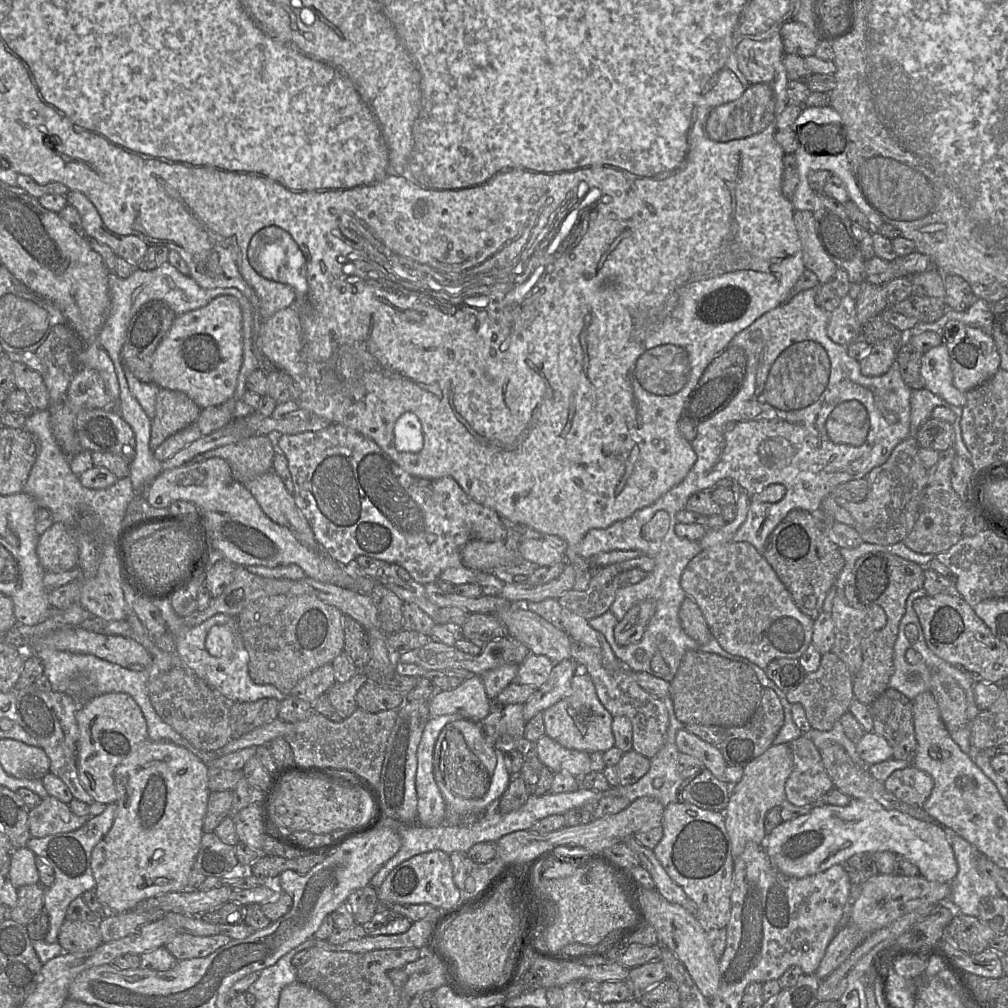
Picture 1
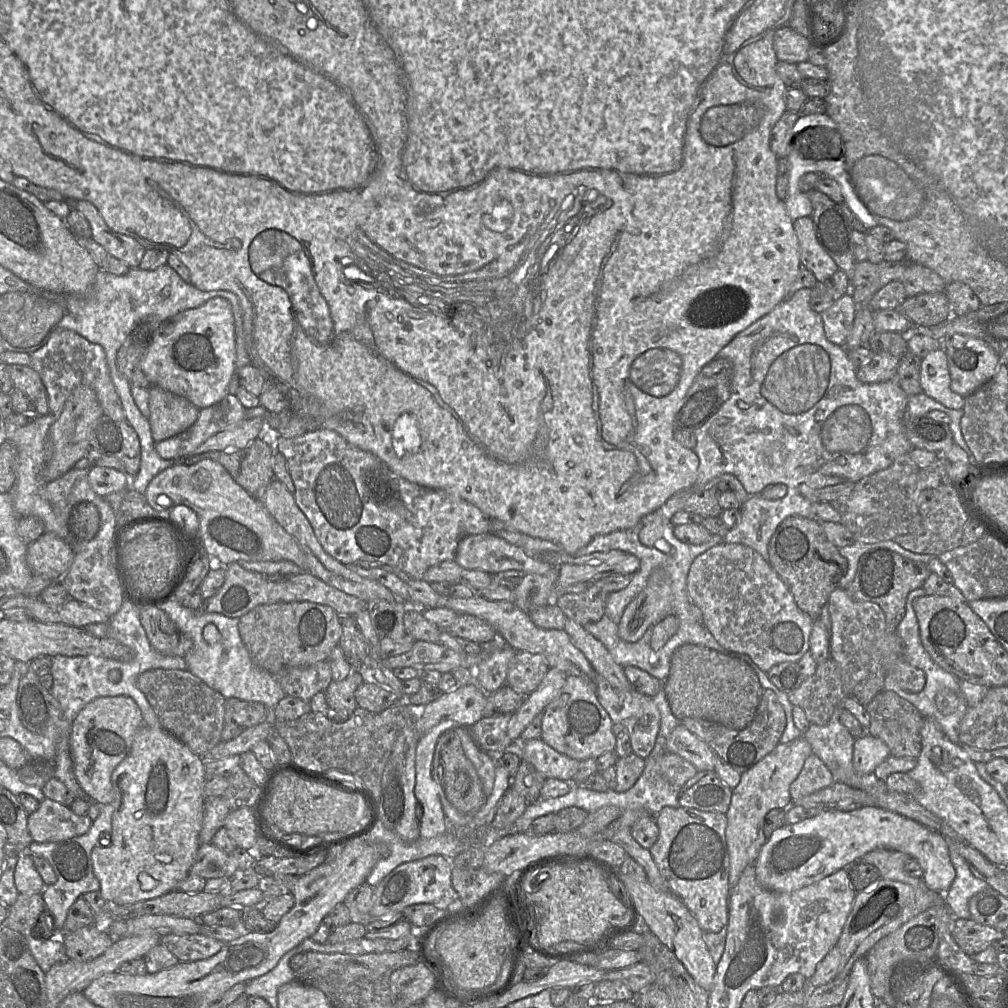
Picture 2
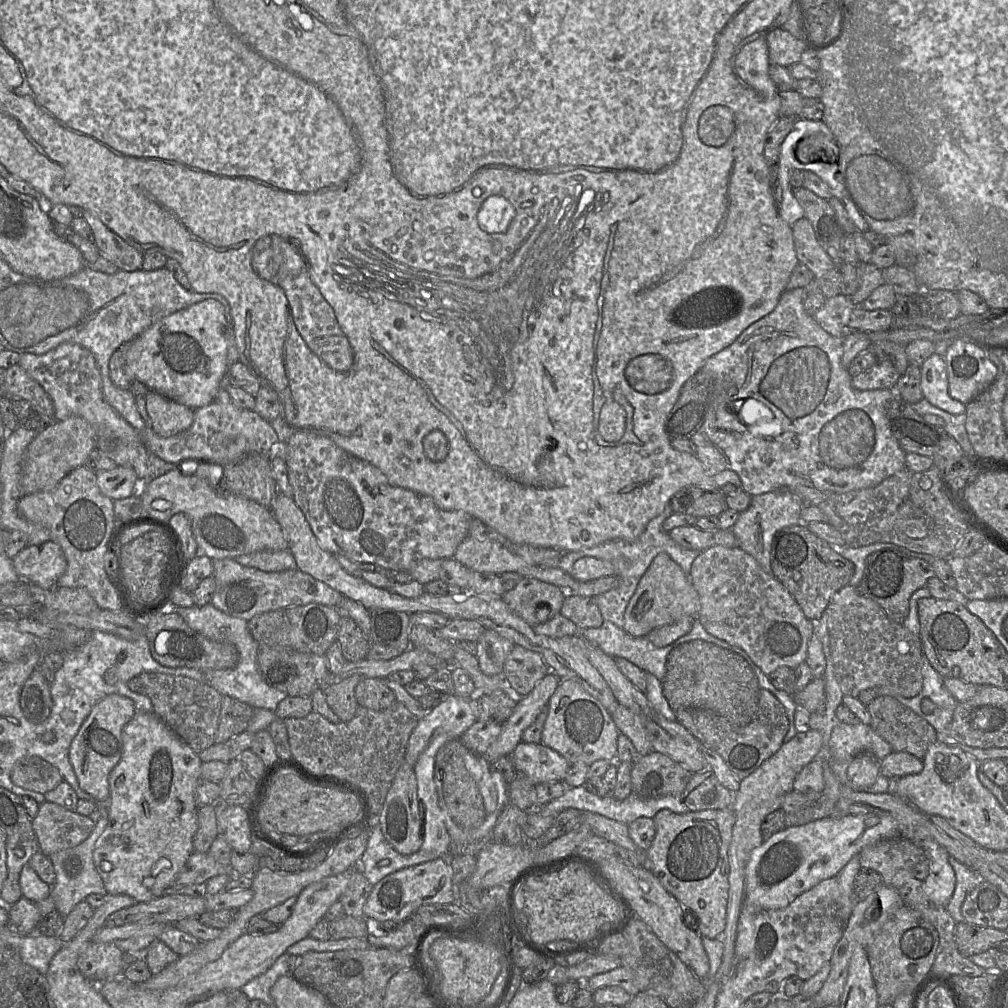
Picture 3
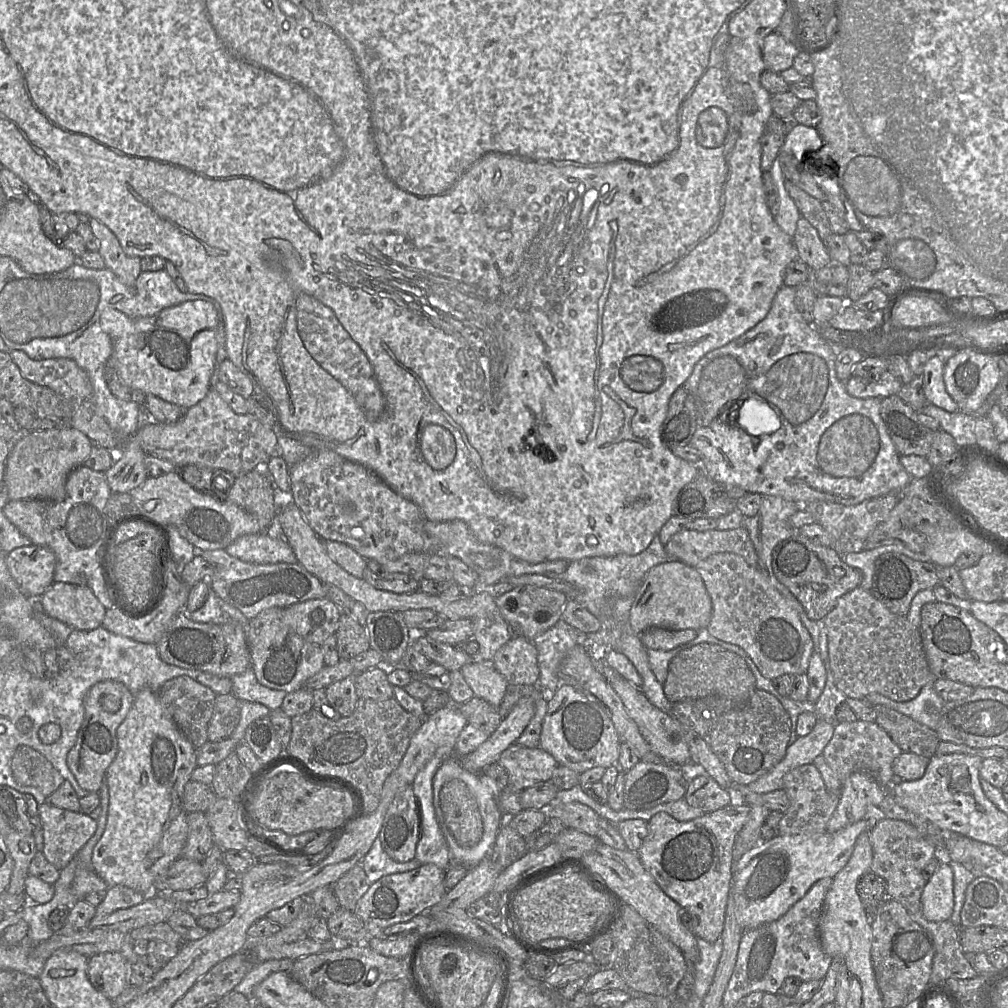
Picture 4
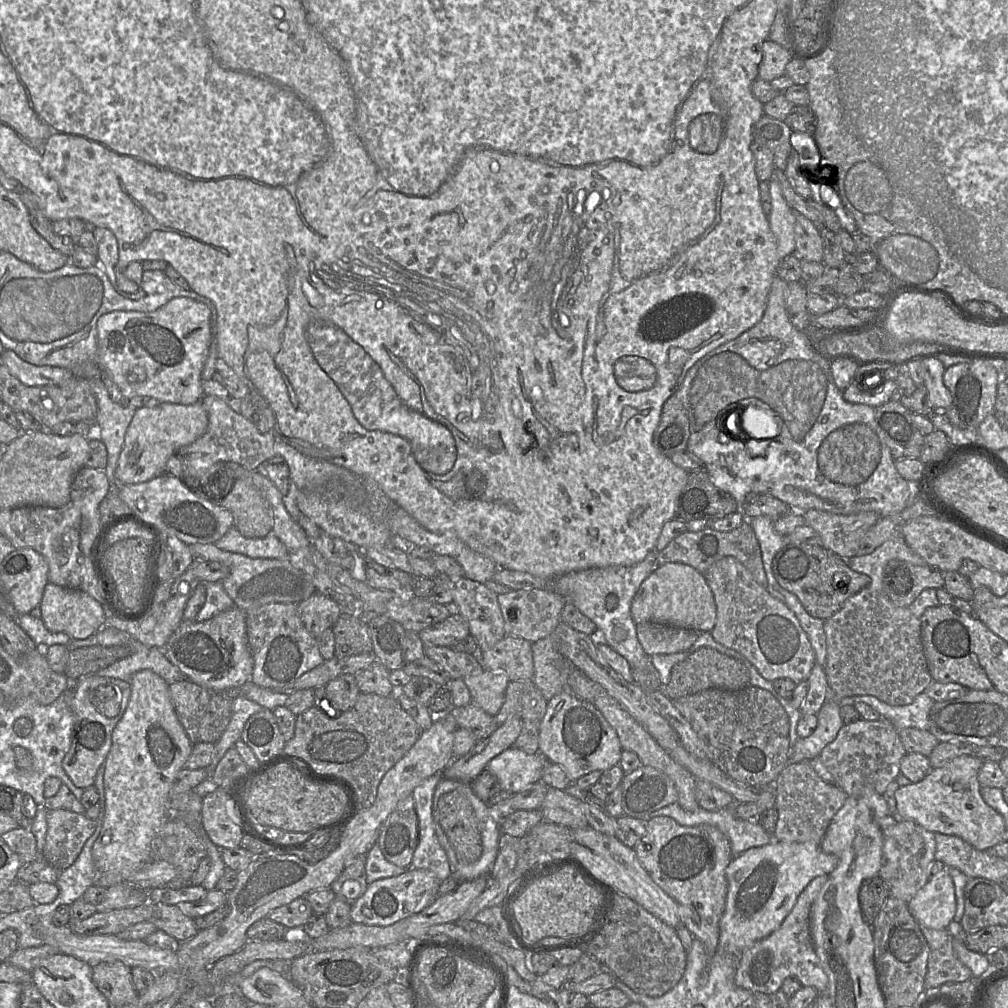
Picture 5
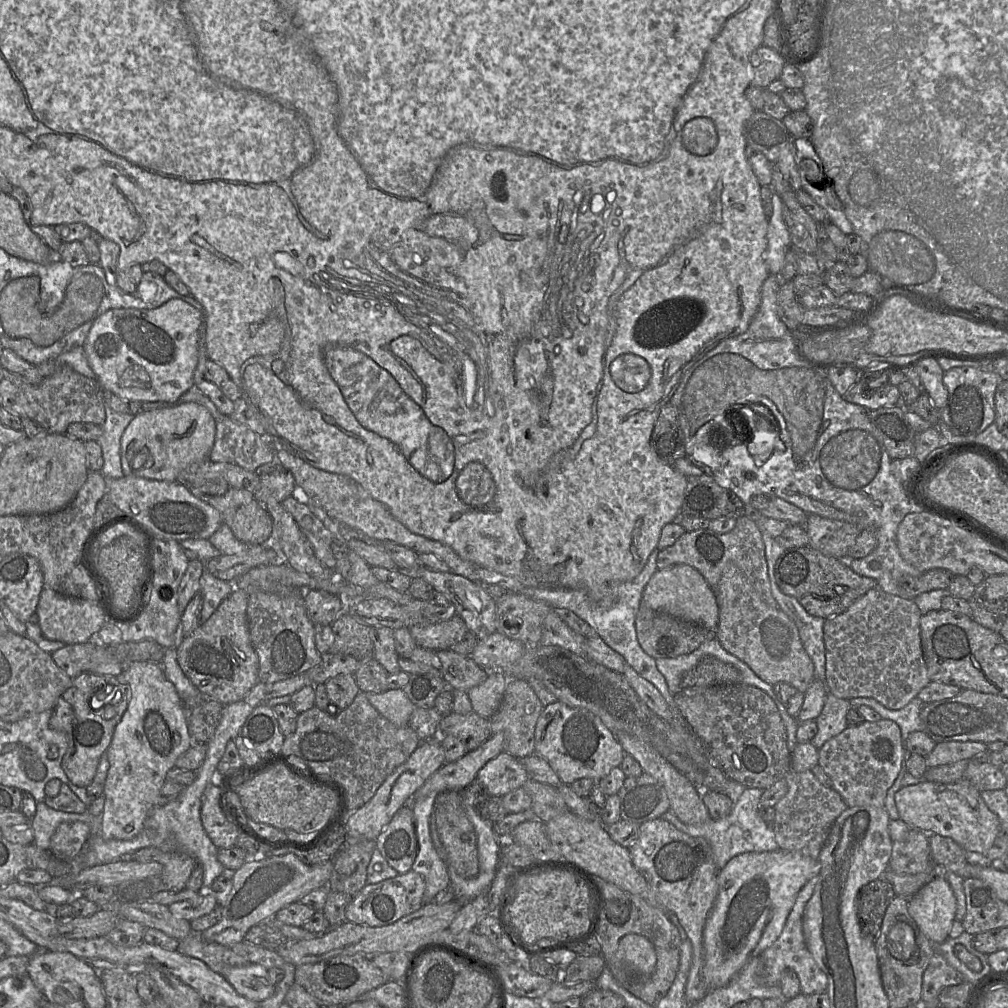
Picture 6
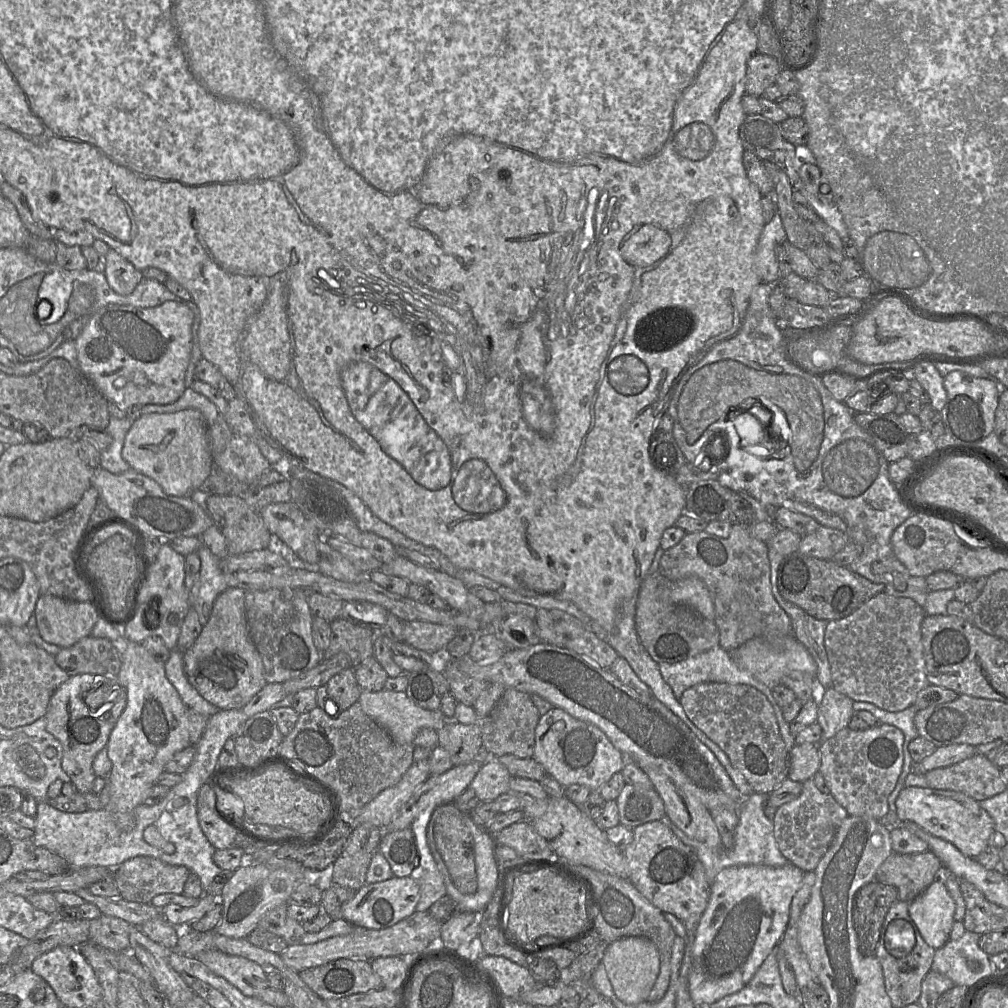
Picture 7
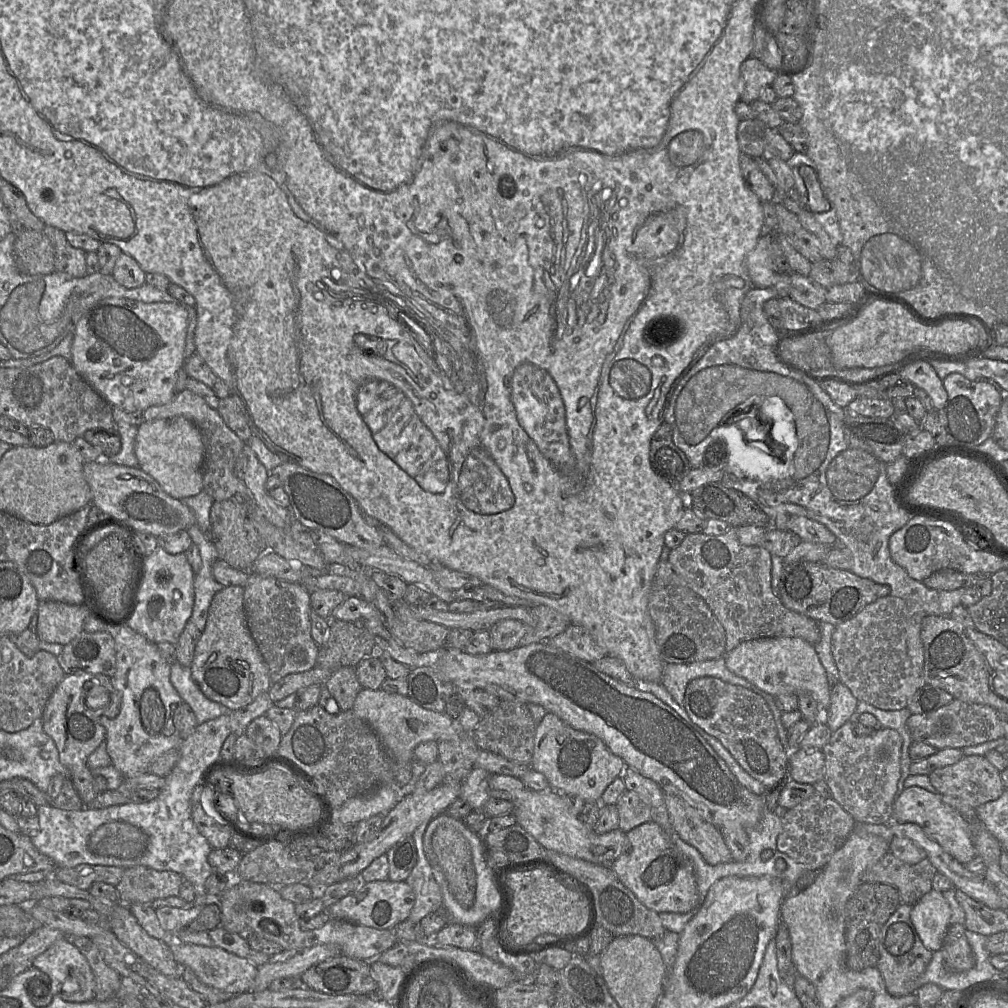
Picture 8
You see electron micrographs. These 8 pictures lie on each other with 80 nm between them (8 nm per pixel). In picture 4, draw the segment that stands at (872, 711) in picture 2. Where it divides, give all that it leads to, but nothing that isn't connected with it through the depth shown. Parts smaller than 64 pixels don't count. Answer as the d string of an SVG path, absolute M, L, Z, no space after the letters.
M887 706L874 707L876 723L900 747L902 752L925 758L935 755L940 743L936 731Z

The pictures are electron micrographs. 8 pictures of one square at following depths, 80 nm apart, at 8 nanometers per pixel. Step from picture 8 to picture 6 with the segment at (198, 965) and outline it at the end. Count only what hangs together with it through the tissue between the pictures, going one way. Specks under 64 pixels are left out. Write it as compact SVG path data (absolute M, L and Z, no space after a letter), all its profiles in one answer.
M256 963L240 967L231 967L224 978L242 996L257 1003L269 998L275 991L268 969Z

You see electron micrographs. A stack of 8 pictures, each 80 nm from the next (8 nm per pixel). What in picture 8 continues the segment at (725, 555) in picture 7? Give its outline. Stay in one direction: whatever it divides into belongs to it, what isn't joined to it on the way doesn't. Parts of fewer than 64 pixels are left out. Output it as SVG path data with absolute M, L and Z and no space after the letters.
M729 527L722 535L686 534L667 559L682 583L706 602L723 626L725 651L733 650L744 641L769 637L797 637L815 645L820 640L819 623L787 609L774 595L771 554L759 545L742 545L736 528Z

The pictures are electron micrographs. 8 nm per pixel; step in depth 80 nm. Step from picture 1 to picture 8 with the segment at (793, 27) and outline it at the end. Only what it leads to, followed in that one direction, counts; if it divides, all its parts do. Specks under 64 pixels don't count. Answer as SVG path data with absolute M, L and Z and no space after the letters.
M755 57L747 58L741 65L740 100L747 103L758 100L760 90L765 86L770 86L778 73L779 71L768 68Z

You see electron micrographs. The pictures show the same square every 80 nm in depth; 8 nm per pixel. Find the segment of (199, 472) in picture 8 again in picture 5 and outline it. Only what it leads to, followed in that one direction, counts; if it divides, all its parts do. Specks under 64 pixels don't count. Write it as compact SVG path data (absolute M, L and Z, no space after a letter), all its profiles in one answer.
M201 401L190 405L159 403L154 407L139 407L125 433L124 446L116 468L116 481L119 485L138 484L162 475L168 459L176 455L180 448L201 437L207 426L208 416Z

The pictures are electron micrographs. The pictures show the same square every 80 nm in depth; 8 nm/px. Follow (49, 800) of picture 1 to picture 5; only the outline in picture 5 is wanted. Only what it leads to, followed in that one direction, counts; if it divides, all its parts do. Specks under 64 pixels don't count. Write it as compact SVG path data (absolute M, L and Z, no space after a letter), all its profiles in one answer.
M63 809L47 810L46 821L47 833L41 856L61 871L76 860L95 831L96 822L85 814Z

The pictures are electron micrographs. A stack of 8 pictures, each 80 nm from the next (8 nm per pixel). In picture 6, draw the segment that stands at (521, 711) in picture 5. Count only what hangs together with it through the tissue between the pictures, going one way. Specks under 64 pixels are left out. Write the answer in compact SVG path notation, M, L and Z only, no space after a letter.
M510 678L503 695L502 702L496 713L489 719L492 734L502 732L505 735L504 752L522 759L535 754L535 729L544 706L537 697L534 689L526 679Z

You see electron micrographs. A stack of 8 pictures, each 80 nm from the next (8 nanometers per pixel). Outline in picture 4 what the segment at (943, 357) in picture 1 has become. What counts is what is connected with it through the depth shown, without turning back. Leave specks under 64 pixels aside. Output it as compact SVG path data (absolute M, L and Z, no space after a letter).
M938 356L928 359L924 365L922 381L927 403L933 404L947 412L959 412L959 407L947 393L943 372L945 363Z

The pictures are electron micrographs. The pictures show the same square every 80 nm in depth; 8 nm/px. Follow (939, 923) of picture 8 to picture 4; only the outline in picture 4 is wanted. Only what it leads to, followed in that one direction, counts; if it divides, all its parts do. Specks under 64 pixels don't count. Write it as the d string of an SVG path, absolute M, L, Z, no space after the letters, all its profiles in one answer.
M939 855L939 857L942 857L942 863L940 864L940 866L938 867L938 869L936 870L936 872L933 874L933 876L928 880L928 882L926 883L924 889L923 889L923 892L922 892L922 895L921 895L921 907L922 907L922 913L924 915L924 917L929 920L929 921L932 921L932 922L942 922L942 921L945 921L945 920L949 920L951 918L951 915L953 913L953 908L954 908L954 875L953 875L953 871L949 865L949 863L943 859L943 856L942 855Z

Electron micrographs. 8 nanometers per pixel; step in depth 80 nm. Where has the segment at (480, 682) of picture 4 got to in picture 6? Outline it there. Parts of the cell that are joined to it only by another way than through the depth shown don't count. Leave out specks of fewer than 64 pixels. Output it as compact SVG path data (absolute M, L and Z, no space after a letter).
M491 671L486 680L468 690L473 712L490 719L500 707L510 678L501 671Z

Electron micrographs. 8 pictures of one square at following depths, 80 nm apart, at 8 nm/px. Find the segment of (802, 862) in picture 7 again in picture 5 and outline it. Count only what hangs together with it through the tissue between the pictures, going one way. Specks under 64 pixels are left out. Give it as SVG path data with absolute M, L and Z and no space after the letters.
M809 762L789 763L775 782L775 793L778 821L773 838L787 843L820 845L831 820L848 798L837 785L825 783Z

